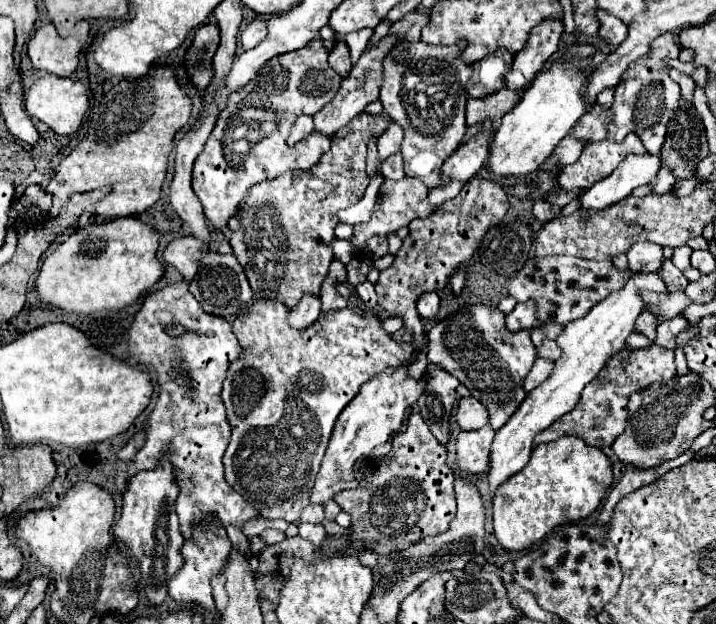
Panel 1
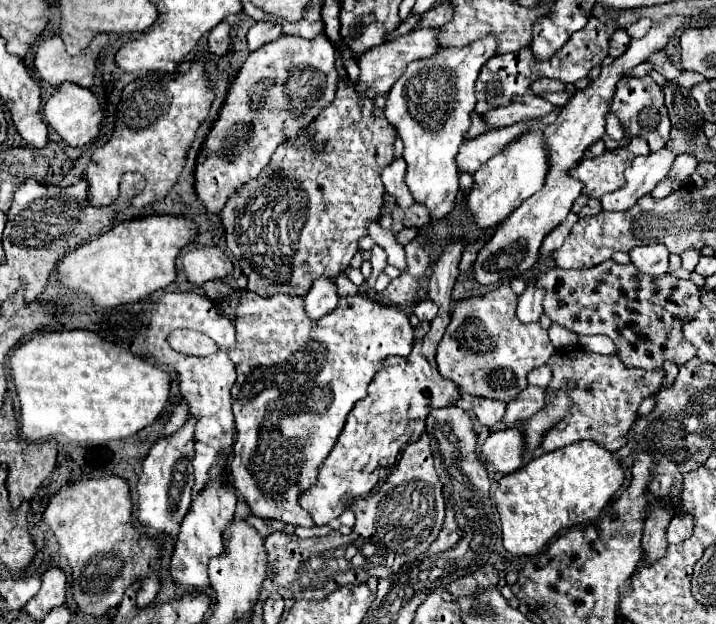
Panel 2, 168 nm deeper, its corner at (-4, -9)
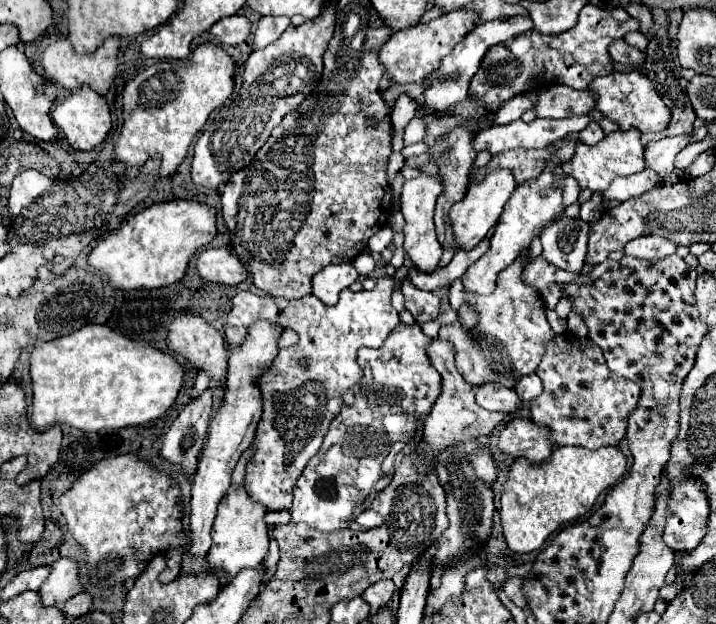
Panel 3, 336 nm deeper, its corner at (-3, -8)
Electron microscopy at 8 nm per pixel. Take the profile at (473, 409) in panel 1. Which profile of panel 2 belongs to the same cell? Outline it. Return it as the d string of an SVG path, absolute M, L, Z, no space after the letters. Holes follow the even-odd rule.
M474 399L472 401L472 411L484 427L494 429L494 427L500 425L500 421L504 417L506 403L496 403L492 399Z

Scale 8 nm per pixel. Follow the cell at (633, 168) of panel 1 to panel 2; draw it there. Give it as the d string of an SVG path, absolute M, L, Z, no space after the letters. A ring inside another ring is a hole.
M666 147L660 153L636 157L626 169L626 185L614 193L606 193L600 199L602 207L610 211L626 211L640 197L648 195L668 175L672 161L674 155Z

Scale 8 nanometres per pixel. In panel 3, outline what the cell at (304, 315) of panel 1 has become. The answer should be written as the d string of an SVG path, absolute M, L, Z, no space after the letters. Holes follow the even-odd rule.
M331 264L313 276L311 294L315 294L325 306L333 306L339 300L339 292L349 288L359 278L353 264Z

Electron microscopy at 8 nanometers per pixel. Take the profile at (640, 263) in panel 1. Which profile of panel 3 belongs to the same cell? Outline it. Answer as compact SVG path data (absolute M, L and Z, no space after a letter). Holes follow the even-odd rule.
M639 236L625 246L627 256L635 256L643 260L659 260L673 254L675 250L677 244L665 236Z

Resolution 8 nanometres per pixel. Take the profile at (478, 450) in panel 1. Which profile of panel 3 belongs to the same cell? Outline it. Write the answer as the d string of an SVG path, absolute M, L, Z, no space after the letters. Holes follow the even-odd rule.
M513 418L503 428L499 438L499 450L513 458L527 458L531 462L543 462L553 452L553 440L547 426L537 426L531 418Z

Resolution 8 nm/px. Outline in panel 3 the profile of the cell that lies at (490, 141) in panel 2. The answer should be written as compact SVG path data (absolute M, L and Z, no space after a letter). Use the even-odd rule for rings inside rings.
M586 115L573 116L571 118L563 118L563 120L549 120L549 118L535 118L531 124L525 124L523 120L515 120L511 124L505 126L493 126L487 130L481 130L475 136L475 150L489 150L493 156L501 154L503 150L511 150L511 148L545 148L549 144L555 144L559 140L563 140L569 134L577 134L581 132L591 121L591 117Z

